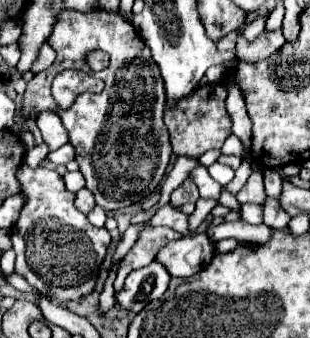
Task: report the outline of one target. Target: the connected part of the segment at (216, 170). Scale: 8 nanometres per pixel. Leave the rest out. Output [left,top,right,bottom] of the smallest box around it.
[208,163,234,185]

